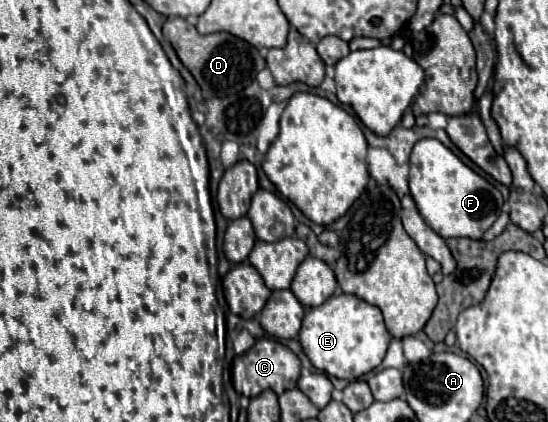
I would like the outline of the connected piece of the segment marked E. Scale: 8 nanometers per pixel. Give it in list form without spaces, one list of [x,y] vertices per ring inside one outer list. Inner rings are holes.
[[[342,292],[334,294],[324,304],[310,308],[300,328],[300,344],[308,360],[320,372],[350,382],[358,380],[382,362],[388,342],[390,334],[384,326],[382,312],[364,300]]]

